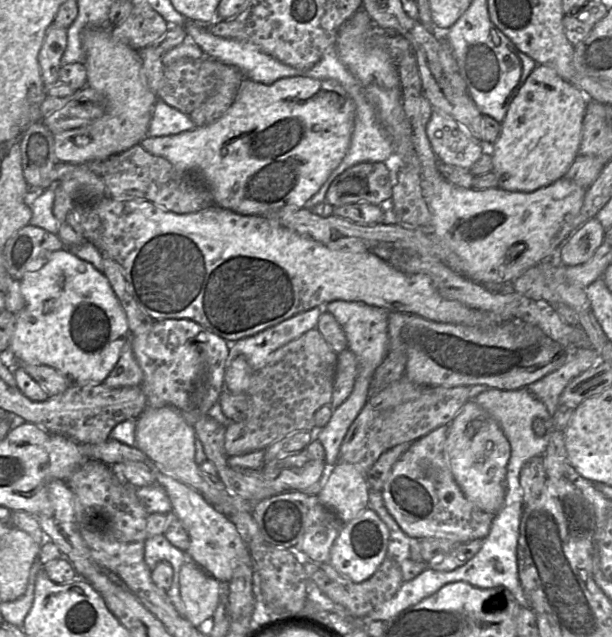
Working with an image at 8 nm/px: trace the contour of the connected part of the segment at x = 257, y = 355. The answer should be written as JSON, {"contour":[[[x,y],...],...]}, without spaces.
{"contour":[[[314,307],[298,313],[291,318],[269,327],[253,336],[234,341],[232,351],[235,356],[243,356],[256,372],[269,361],[270,356],[287,343],[315,329],[324,307]]]}

